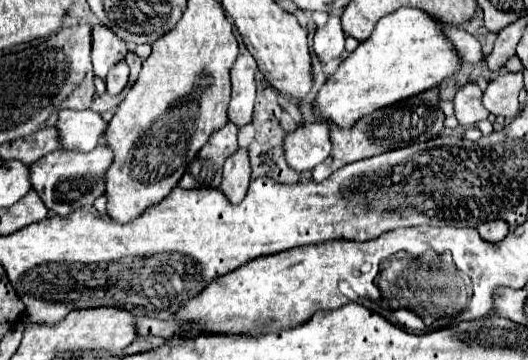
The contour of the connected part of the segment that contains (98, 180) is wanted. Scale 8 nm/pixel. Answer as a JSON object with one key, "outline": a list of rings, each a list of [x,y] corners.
{"outline":[[[97,145],[89,153],[79,151],[53,151],[43,159],[35,161],[33,167],[33,189],[39,193],[45,207],[61,217],[67,217],[81,205],[91,205],[103,195],[103,173],[111,165],[113,153],[107,145]]]}

